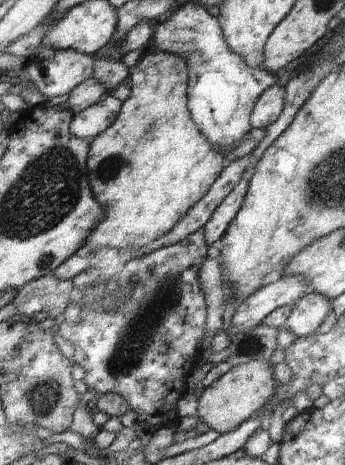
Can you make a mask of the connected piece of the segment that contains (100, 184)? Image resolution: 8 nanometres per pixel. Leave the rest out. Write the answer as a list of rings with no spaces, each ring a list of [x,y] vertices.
[[[152,48],[131,68],[128,80],[130,96],[124,101],[117,121],[90,143],[87,167],[90,169],[91,189],[95,189],[99,203],[106,206],[107,219],[87,237],[87,251],[137,251],[145,248],[152,241],[171,233],[171,229],[175,229],[179,221],[209,193],[223,173],[227,157],[211,147],[191,117],[189,81],[186,60],[165,50]]]

